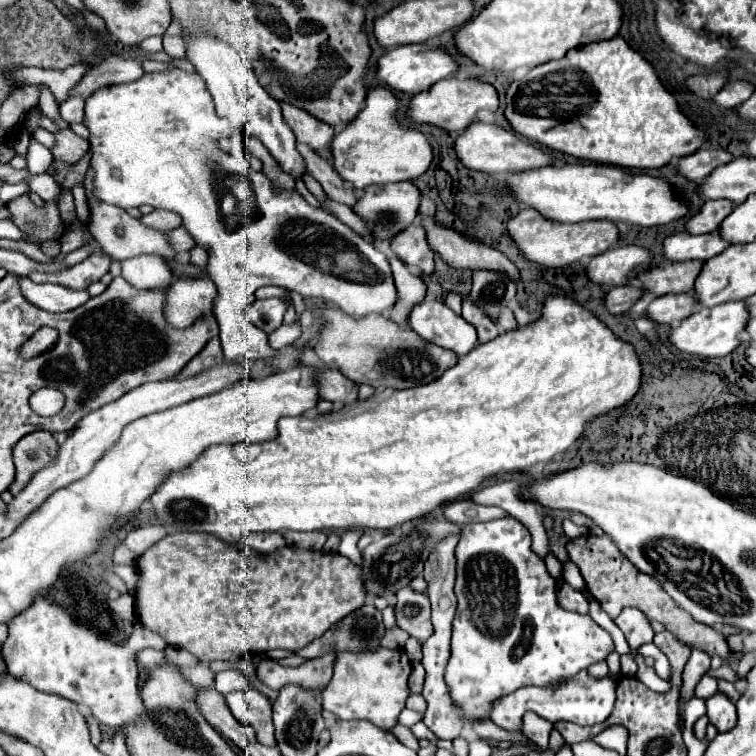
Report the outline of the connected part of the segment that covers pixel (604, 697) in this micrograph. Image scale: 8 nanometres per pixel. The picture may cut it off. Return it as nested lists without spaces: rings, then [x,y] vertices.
[[[580,671],[580,675],[572,675],[572,679],[564,683],[564,687],[522,687],[514,691],[512,695],[506,695],[504,699],[494,703],[490,719],[504,729],[520,729],[522,715],[526,711],[534,711],[536,715],[552,723],[572,721],[578,725],[594,725],[604,721],[612,713],[614,691],[616,691],[616,683],[610,677],[592,679],[592,675],[588,675],[586,671]]]

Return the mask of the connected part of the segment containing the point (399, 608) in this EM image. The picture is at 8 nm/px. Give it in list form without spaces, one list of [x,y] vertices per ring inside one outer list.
[[[402,587],[396,591],[396,623],[424,643],[432,635],[432,621],[430,621],[430,607],[428,597],[424,593],[414,591],[412,587]]]

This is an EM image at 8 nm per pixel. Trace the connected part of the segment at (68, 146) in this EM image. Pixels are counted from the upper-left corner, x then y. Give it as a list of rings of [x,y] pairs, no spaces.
[[[62,129],[60,133],[56,133],[56,147],[52,149],[54,159],[74,165],[80,157],[84,157],[86,151],[88,151],[88,141],[78,137],[72,129]]]

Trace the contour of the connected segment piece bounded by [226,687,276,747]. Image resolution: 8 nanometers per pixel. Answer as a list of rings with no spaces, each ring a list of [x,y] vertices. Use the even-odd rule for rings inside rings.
[[[250,687],[246,691],[234,691],[226,695],[226,703],[238,721],[254,729],[258,743],[266,747],[276,747],[276,735],[272,725],[272,701],[268,697]]]

